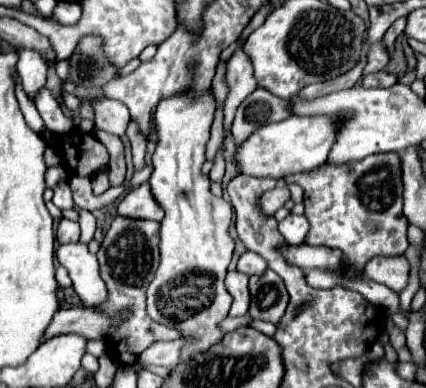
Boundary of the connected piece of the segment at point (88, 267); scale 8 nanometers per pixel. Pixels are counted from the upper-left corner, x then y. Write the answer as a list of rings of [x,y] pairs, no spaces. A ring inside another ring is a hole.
[[[61,244],[57,248],[57,260],[67,268],[73,280],[73,290],[81,298],[83,306],[97,306],[107,300],[107,290],[99,276],[97,258],[87,250],[85,244]]]

